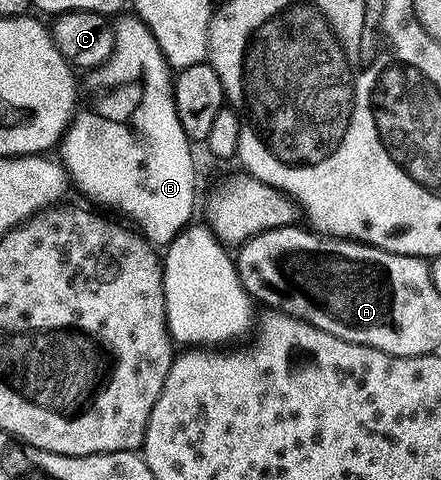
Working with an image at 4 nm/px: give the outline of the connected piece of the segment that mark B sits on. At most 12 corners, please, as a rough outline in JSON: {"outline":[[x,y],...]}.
{"outline":[[139,18],[114,22],[71,185],[166,248],[193,221],[194,146]]}

